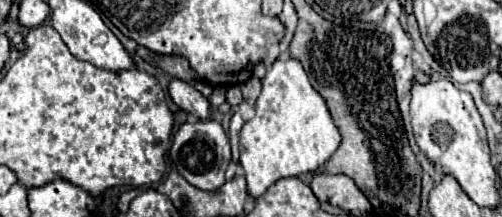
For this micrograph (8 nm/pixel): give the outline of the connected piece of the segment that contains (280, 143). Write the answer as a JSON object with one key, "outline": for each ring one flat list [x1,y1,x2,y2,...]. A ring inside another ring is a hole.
{"outline":[[289,58,289,60,277,60,265,74,263,90,255,104,255,118,249,120,241,128,239,136,239,152,241,152,241,166,245,170,247,178,247,194,251,198,259,198,265,194,265,190,275,184,279,178,289,176,301,176,301,174,313,174,317,168,321,168,331,154,337,150,341,136,339,130,325,106,325,100,321,94,311,86,301,62]]}

